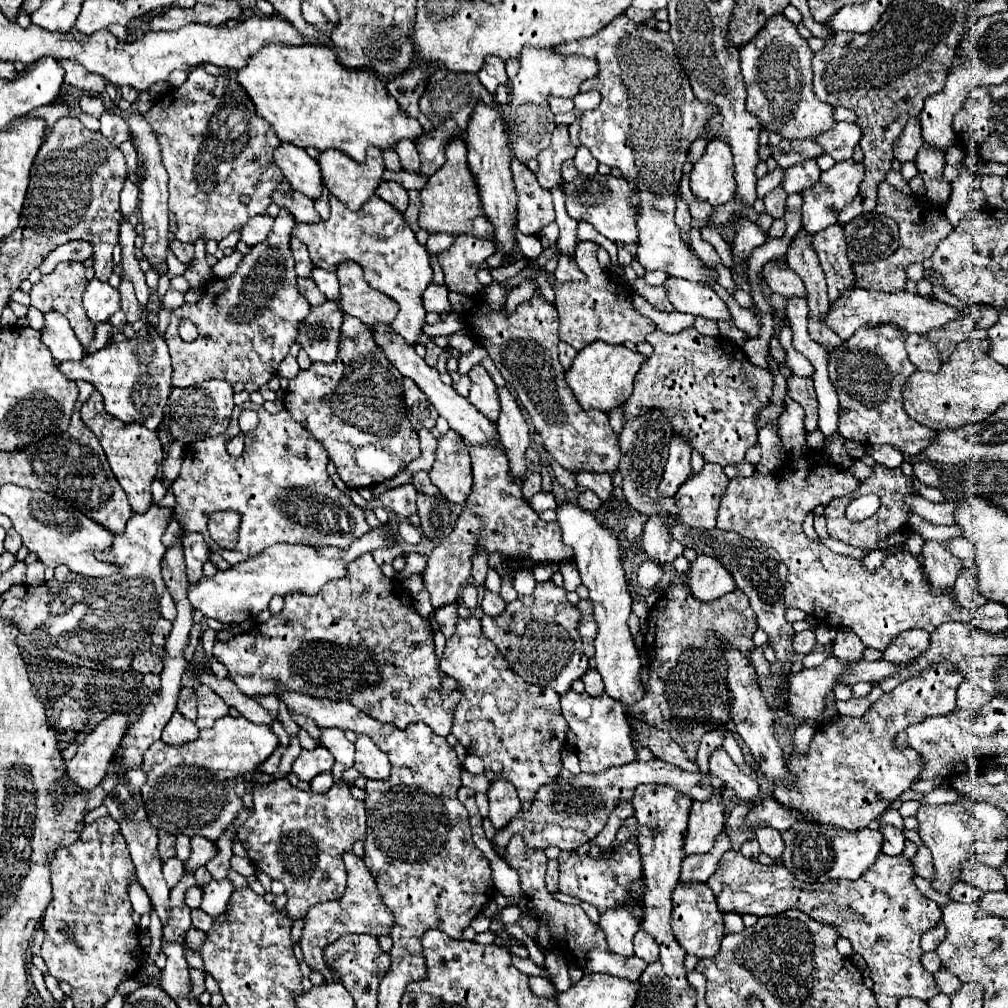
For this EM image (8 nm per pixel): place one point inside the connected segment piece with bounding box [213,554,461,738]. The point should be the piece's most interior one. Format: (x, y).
(360, 639)

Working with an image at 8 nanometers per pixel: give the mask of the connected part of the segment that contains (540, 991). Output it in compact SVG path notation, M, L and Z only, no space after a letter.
M531 976L529 978L529 988L535 996L555 996L557 994L555 986L543 976Z

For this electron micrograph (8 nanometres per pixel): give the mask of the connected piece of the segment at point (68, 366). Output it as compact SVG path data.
M145 328L131 340L107 344L93 354L85 354L77 362L63 362L59 370L69 380L87 380L95 384L95 388L103 394L105 410L121 422L139 422L149 430L157 430L161 424L173 384L169 350L155 328Z

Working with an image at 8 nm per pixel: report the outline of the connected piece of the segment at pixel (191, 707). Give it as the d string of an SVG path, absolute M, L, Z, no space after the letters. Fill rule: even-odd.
M181 688L177 710L189 720L197 720L197 694L191 688Z

